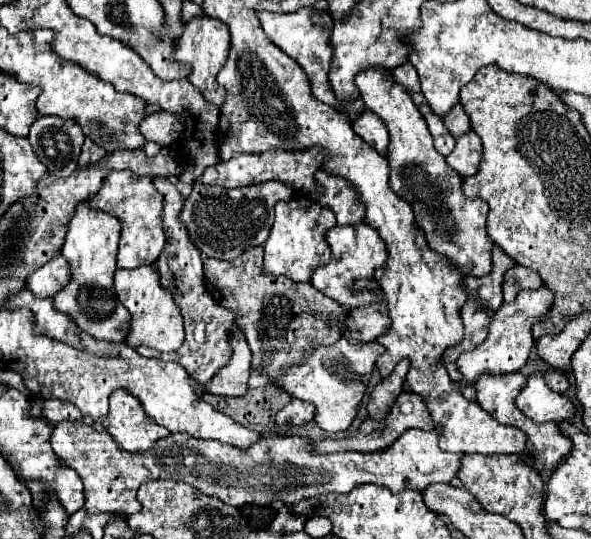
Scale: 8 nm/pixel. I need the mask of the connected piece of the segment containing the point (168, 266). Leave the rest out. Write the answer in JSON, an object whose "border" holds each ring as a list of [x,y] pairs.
{"border":[[[151,178],[155,188],[165,196],[165,206],[163,206],[163,228],[165,228],[165,250],[161,252],[157,264],[157,272],[159,278],[163,282],[163,286],[167,290],[173,292],[175,302],[181,308],[181,316],[185,322],[185,340],[181,344],[179,350],[175,352],[159,352],[147,346],[139,346],[137,352],[141,356],[151,356],[151,358],[161,358],[161,360],[173,360],[177,364],[181,364],[187,374],[191,376],[191,380],[195,380],[201,386],[207,386],[209,380],[217,374],[219,368],[223,368],[231,356],[233,356],[233,348],[231,348],[231,334],[237,330],[239,334],[243,334],[243,330],[237,326],[237,316],[233,314],[233,310],[227,310],[223,306],[219,306],[211,294],[205,288],[205,278],[203,278],[203,258],[201,252],[195,248],[195,244],[189,238],[187,226],[183,222],[179,222],[179,214],[183,210],[183,196],[179,194],[179,190],[175,188],[175,184],[167,178]]]}

